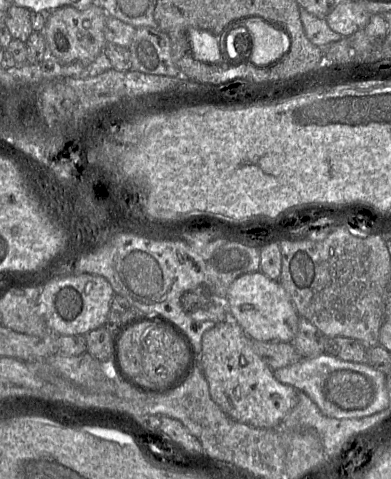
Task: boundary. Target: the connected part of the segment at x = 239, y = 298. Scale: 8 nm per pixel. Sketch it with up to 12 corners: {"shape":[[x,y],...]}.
{"shape":[[242,274],[226,299],[253,341],[292,343],[299,315],[278,280]]}

